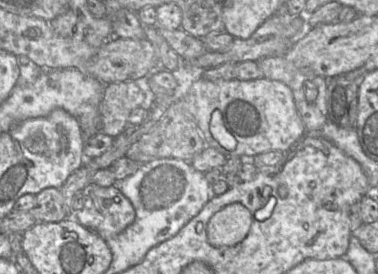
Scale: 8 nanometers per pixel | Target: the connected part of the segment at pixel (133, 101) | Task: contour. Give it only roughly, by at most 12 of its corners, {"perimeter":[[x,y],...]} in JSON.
{"perimeter":[[138,82],[104,86],[101,131],[113,138],[128,126],[145,93]]}

